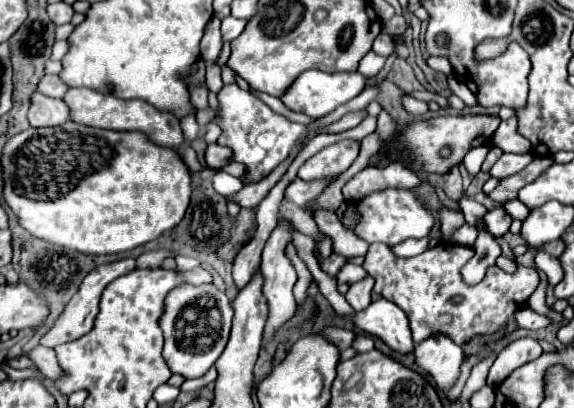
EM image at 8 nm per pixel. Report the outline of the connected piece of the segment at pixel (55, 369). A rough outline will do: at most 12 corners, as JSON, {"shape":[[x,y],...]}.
{"shape":[[36,346],[26,356],[46,378],[62,376],[52,348]]}

